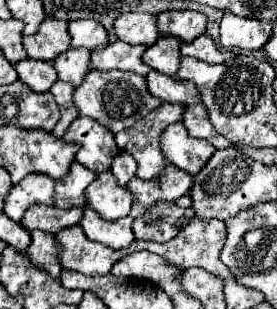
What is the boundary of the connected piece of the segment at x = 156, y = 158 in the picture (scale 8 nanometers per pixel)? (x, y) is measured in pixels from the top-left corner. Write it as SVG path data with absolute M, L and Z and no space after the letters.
M162 103L149 112L133 127L115 135L117 147L137 161L137 177L153 179L159 177L167 165L159 149L159 135L163 129L175 121L183 121L184 107L178 104Z

